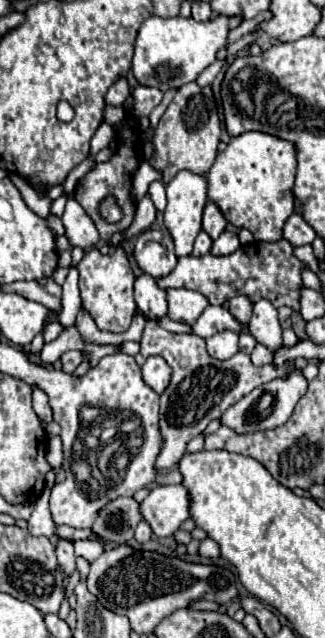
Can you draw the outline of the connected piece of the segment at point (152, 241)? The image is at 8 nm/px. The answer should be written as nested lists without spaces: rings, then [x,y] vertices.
[[[159,230],[141,232],[135,242],[135,250],[133,250],[133,256],[139,268],[151,274],[153,278],[167,276],[177,264],[175,252],[167,246],[173,246],[173,244],[171,244],[171,238],[165,236],[163,232]]]

